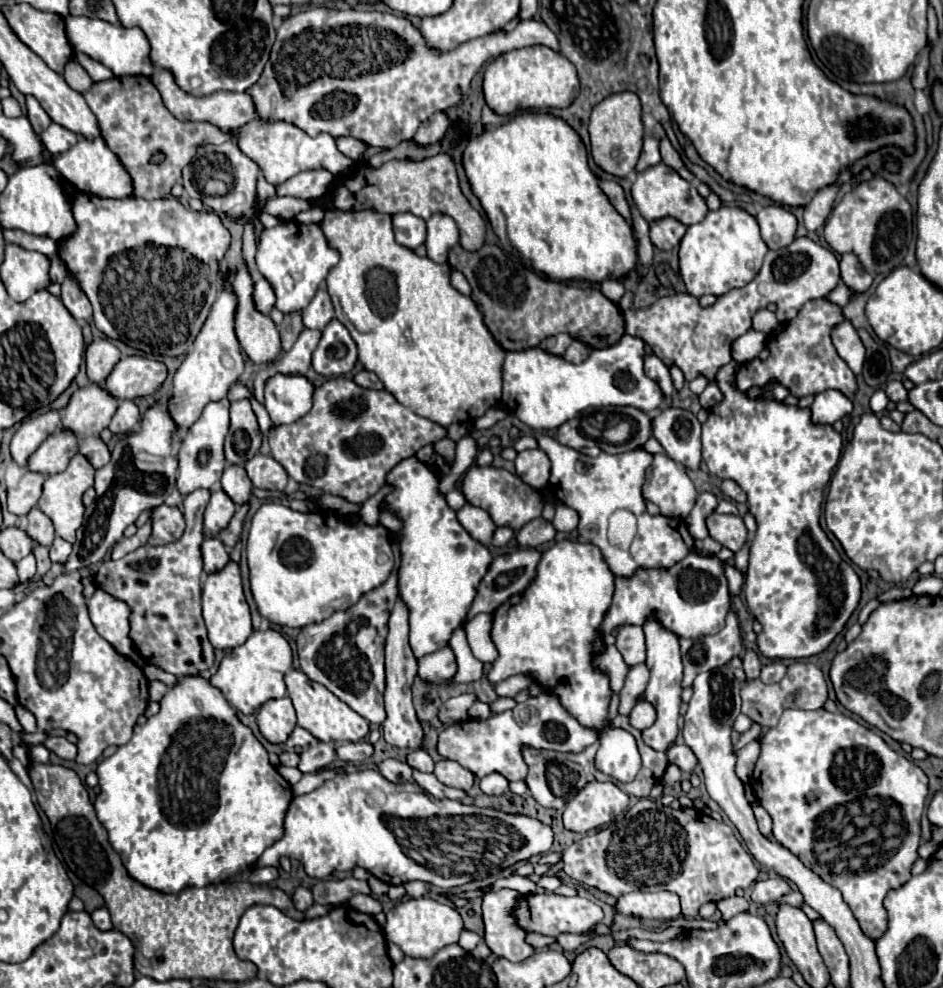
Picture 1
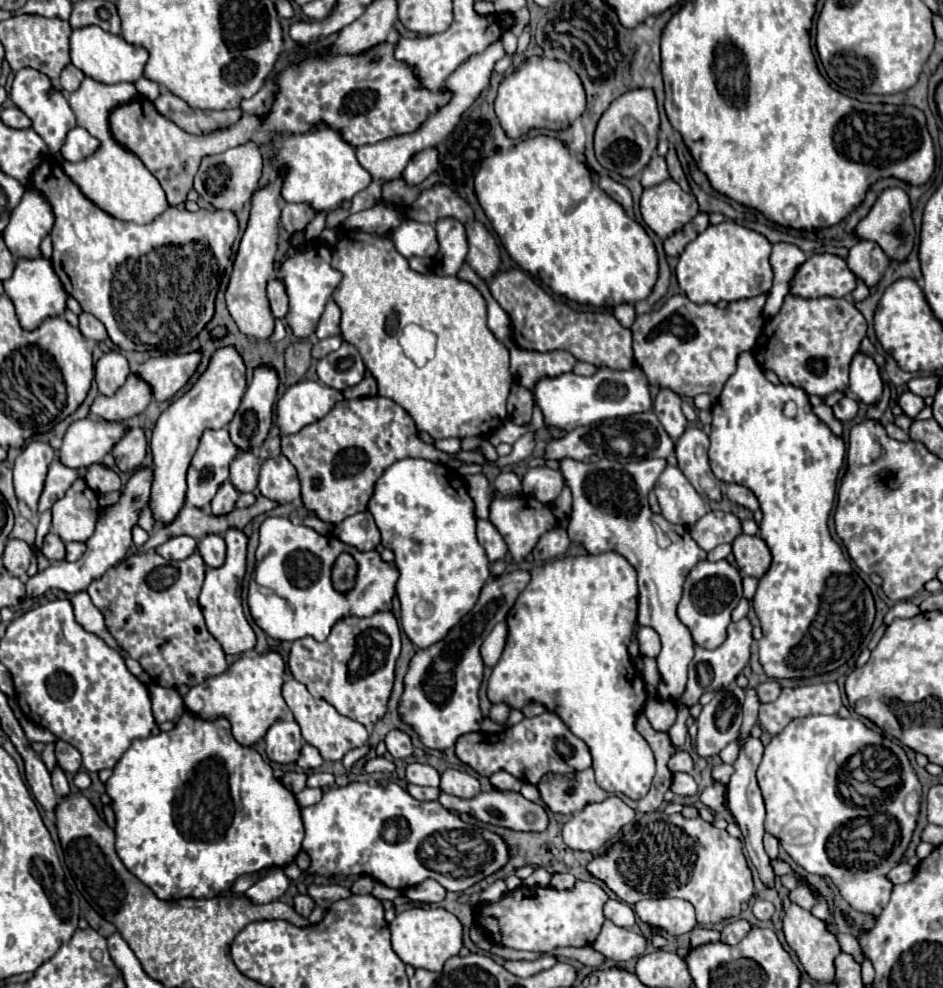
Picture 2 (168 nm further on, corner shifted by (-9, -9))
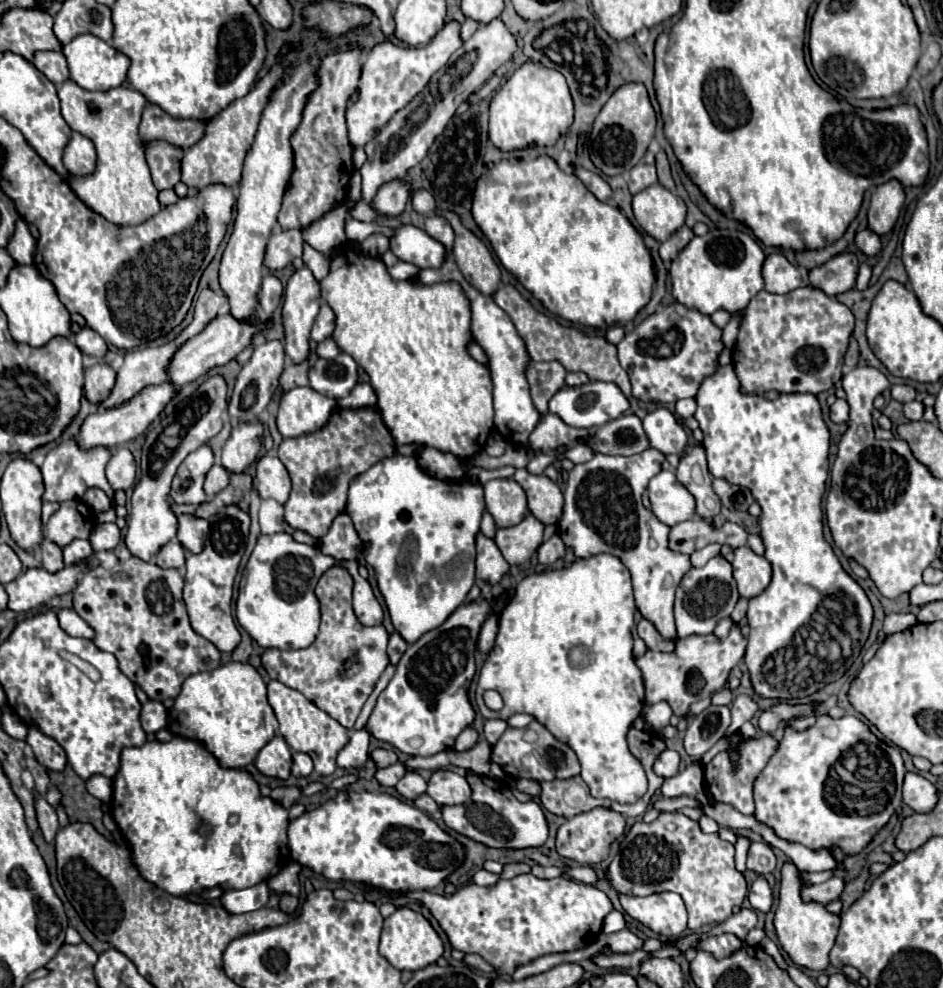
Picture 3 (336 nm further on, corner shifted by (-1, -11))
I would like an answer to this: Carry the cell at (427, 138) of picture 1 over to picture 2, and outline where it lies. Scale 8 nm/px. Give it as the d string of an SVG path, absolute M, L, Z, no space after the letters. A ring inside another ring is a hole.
M424 149L422 153L416 153L410 159L410 163L406 165L406 169L402 171L402 179L408 185L420 185L436 167L438 167L436 149Z

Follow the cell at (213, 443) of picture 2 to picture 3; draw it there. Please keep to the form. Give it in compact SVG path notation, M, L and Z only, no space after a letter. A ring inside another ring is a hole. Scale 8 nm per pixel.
M202 445L192 451L178 467L172 483L170 497L176 505L200 505L206 501L202 491L206 473L214 465L214 451L210 445Z

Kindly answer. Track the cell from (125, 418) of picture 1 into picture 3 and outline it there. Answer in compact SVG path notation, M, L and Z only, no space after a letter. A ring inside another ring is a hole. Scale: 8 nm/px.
M118 447L112 451L112 457L106 465L106 477L112 485L114 491L118 489L128 489L136 481L136 461L130 449Z

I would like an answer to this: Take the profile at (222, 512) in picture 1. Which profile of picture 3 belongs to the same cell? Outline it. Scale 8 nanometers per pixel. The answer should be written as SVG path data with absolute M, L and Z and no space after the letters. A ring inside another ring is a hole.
M216 463L208 471L208 477L206 477L206 483L204 483L204 491L206 491L208 497L214 497L214 495L218 495L218 491L226 489L226 483L230 483L230 475L222 465Z

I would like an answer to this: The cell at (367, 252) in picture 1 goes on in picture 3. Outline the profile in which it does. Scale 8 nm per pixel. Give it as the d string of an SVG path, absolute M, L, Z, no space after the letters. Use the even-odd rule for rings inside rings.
M348 243L344 245L338 253L334 253L330 257L330 271L328 275L320 281L322 287L322 299L332 307L334 315L336 315L336 329L334 329L334 341L338 343L338 347L352 355L354 361L368 373L370 377L370 385L376 391L378 397L378 409L380 415L384 419L384 425L388 427L388 431L392 433L396 445L404 445L404 443L420 443L424 447L436 447L440 451L450 451L460 459L470 459L472 455L480 453L488 441L488 435L492 431L492 423L494 423L494 403L492 403L492 379L490 379L490 369L478 361L474 361L468 353L468 345L472 343L472 331L470 331L470 299L468 295L462 291L460 283L456 281L446 281L446 283L434 283L434 285L422 285L416 281L394 281L388 273L388 267L384 265L384 261L380 257L368 257L364 255L358 245Z

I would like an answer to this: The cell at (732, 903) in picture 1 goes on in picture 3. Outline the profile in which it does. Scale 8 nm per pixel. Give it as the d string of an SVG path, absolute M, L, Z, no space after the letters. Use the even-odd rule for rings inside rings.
M722 933L722 935L712 935L712 937L704 939L700 947L702 947L704 951L712 953L714 957L722 959L722 957L728 957L730 953L734 953L736 949L740 949L740 947L742 947L742 941L740 941L736 935Z

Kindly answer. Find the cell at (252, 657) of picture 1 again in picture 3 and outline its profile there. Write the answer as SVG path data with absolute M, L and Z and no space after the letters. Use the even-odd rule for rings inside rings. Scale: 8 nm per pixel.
M226 663L210 673L190 675L168 715L168 729L178 737L198 739L224 767L246 767L276 735L278 721L266 699L266 683L250 663Z

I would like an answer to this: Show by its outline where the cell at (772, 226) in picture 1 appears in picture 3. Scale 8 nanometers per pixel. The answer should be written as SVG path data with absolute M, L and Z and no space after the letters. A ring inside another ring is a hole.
M772 253L766 257L762 267L764 289L770 293L788 293L802 285L802 275L796 265L792 265L782 253Z

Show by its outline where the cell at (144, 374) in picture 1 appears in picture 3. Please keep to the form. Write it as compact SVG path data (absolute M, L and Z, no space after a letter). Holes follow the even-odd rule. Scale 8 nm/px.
M220 315L214 317L204 331L200 331L198 335L190 337L182 347L178 347L178 351L174 353L174 357L168 363L168 381L174 383L174 387L182 387L194 379L198 379L200 375L204 375L206 371L228 363L230 359L234 359L248 343L252 343L258 335L258 329L248 325L248 323L240 323L236 321L232 315Z

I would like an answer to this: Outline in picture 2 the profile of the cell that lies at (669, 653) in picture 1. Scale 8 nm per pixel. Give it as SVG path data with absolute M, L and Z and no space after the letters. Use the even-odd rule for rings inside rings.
M600 459L598 463L560 461L560 471L572 489L568 537L582 543L590 555L616 551L638 571L638 623L650 625L662 639L662 651L658 655L658 671L662 675L658 697L674 701L678 709L678 719L670 727L668 735L674 741L674 747L680 747L688 735L688 707L684 707L678 697L686 687L686 667L694 657L694 641L686 625L678 619L676 607L682 597L684 579L698 561L706 559L706 551L696 545L688 533L688 527L668 523L664 517L654 515L648 505L648 493L654 489L656 479L666 465L666 459L644 459L638 463L618 463L610 459ZM654 523L660 525L660 529L664 529L664 533L670 537L670 545L666 549L658 547L656 543Z

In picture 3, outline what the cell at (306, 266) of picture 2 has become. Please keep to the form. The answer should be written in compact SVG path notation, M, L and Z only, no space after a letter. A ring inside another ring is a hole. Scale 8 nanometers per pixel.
M304 265L302 269L296 269L288 279L286 293L284 293L284 307L282 307L282 325L284 325L284 337L286 337L284 347L294 363L300 363L308 357L310 329L318 315L318 309L320 309L320 283L316 281L314 273Z

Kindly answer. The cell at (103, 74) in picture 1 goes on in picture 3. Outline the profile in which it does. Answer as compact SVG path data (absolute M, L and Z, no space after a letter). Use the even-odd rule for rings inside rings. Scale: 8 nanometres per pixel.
M68 79L66 83L62 83L62 87L58 87L58 97L64 121L70 125L72 131L78 131L88 137L98 153L94 173L82 177L68 177L72 191L92 211L96 211L110 223L138 225L154 217L162 207L138 135L140 115L146 105L144 95L128 87L114 87L108 91L86 91Z

